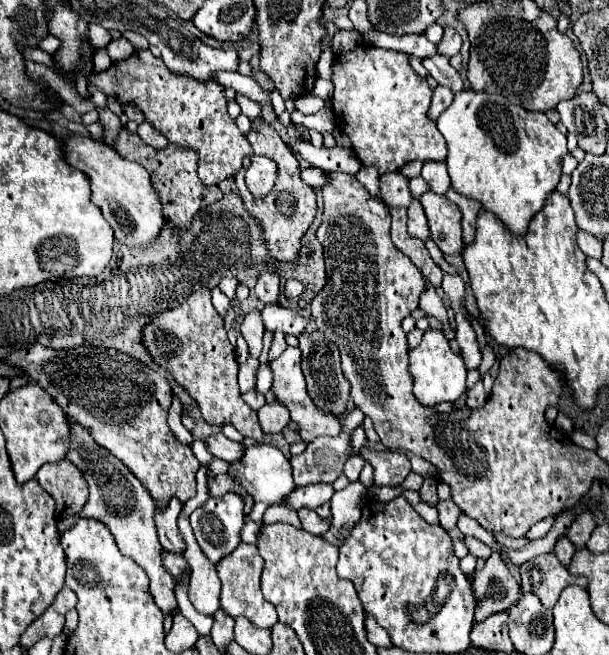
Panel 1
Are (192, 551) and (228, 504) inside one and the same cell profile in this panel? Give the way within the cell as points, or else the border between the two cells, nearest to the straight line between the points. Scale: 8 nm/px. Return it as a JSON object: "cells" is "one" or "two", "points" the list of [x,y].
{"cells":"two","points":[[190,522],[191,527],[193,528],[193,533],[196,542],[198,542],[199,547],[202,549],[204,556],[206,556],[206,558],[210,561]]}

